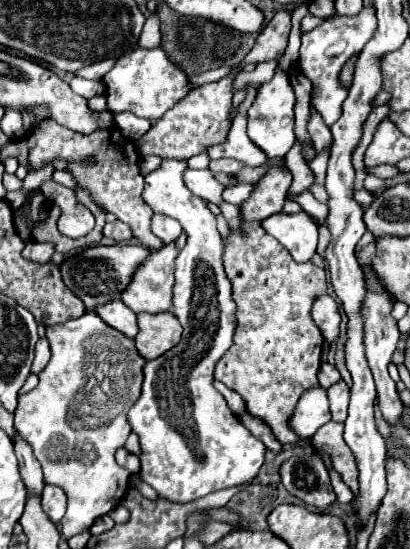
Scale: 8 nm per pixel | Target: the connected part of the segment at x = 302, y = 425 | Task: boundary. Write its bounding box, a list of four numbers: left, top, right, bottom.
[288,388,330,438]

